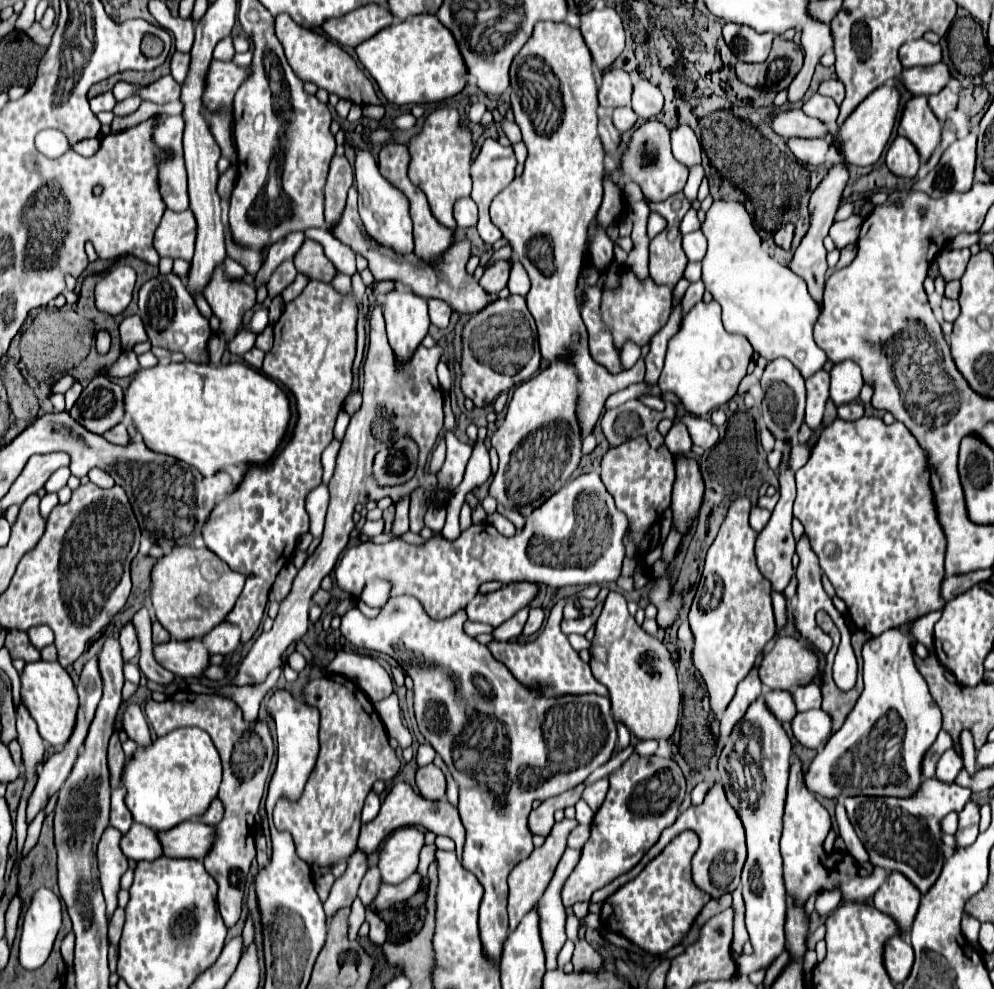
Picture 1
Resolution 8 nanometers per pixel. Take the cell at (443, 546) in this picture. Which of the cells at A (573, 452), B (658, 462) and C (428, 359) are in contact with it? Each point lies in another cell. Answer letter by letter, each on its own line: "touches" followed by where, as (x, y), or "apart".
A: touches (547, 499)
B: touches (618, 510)
C: touches (337, 559)

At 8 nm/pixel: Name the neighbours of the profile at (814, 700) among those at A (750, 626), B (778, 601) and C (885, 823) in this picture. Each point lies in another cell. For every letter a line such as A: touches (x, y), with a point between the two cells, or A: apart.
A: apart
B: apart
C: apart

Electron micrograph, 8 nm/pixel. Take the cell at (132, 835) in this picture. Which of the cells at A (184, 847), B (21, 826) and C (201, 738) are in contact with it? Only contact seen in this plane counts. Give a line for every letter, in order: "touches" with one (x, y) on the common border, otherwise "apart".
A: touches (159, 842)
B: apart
C: touches (145, 825)

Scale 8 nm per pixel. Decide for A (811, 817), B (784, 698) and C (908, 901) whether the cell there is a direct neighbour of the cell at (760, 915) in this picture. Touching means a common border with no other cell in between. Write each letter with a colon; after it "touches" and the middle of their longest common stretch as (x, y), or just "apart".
A: touches (782, 830)
B: touches (770, 711)
C: apart

